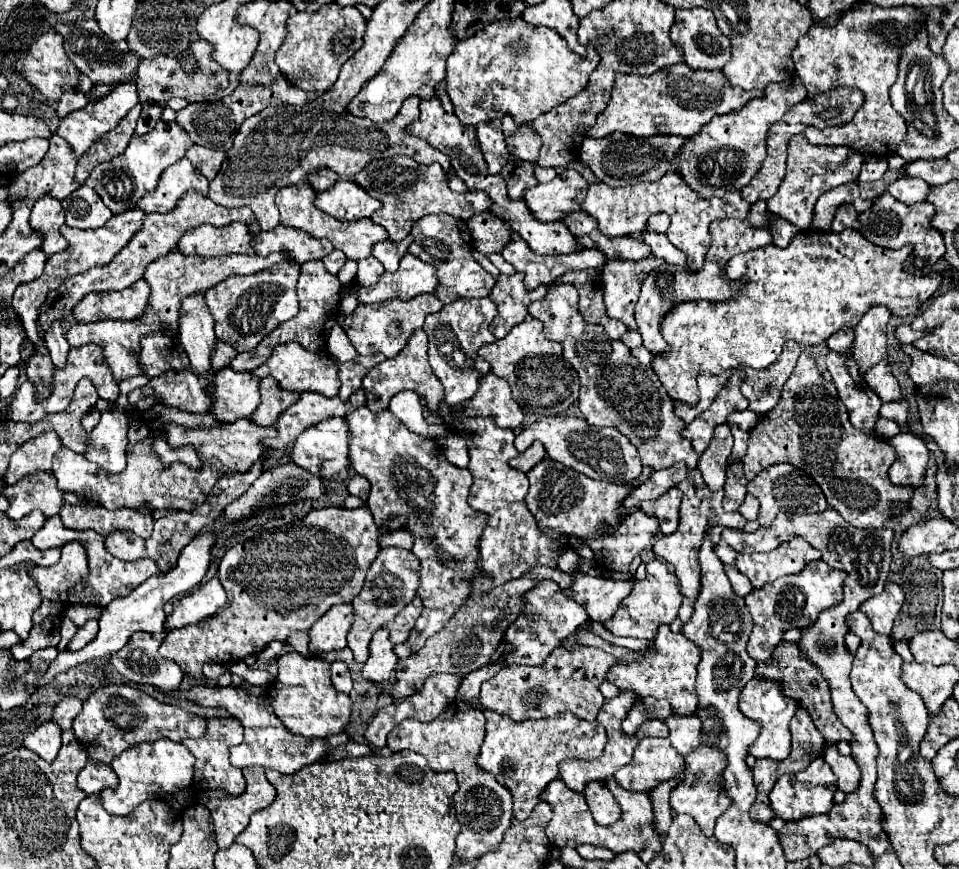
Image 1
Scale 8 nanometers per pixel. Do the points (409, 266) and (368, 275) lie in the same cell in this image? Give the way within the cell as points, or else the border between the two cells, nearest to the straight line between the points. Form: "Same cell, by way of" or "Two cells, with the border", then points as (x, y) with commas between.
Two cells, with the border (355, 280), (357, 280), (357, 284), (361, 288), (363, 286), (374, 286), (378, 284), (378, 281), (380, 281), (382, 275), (384, 275), (385, 272)

